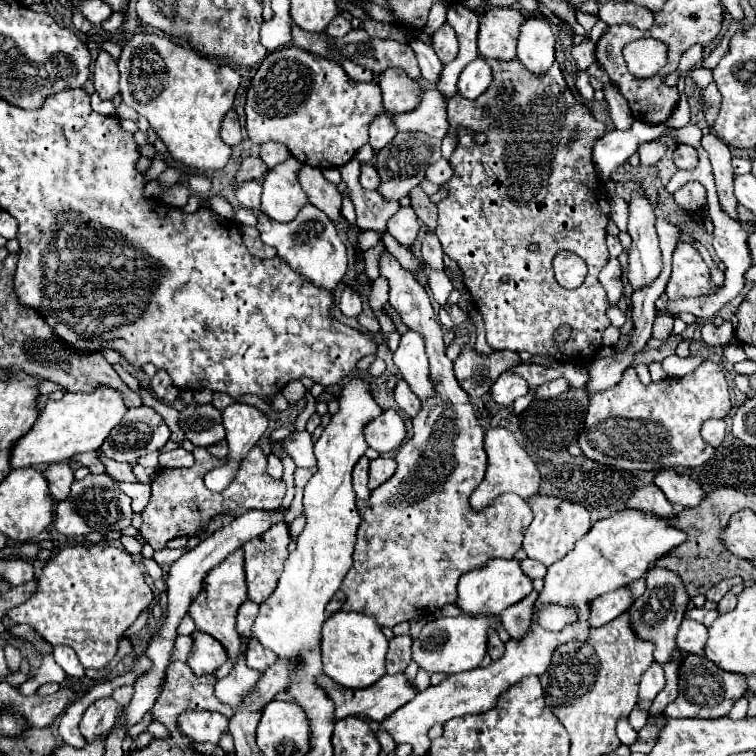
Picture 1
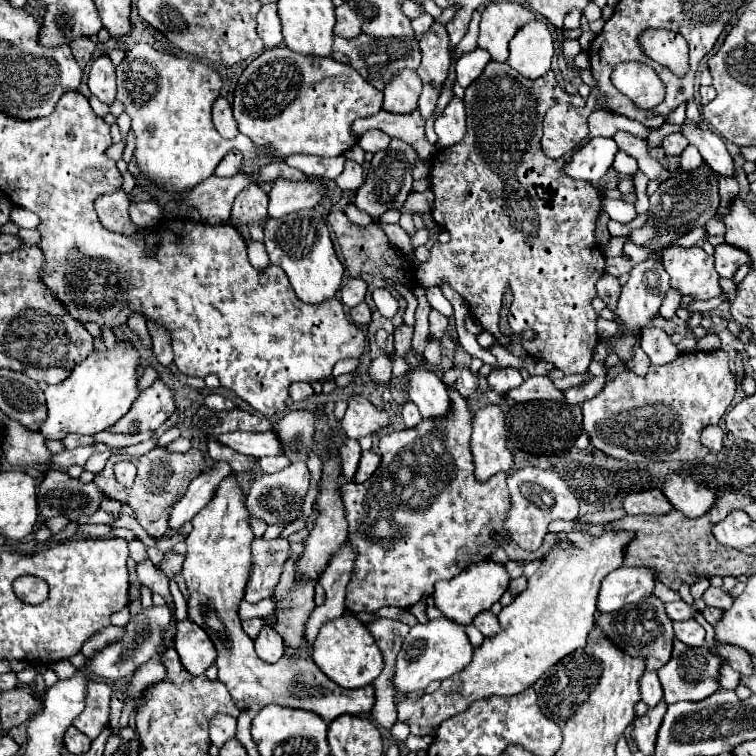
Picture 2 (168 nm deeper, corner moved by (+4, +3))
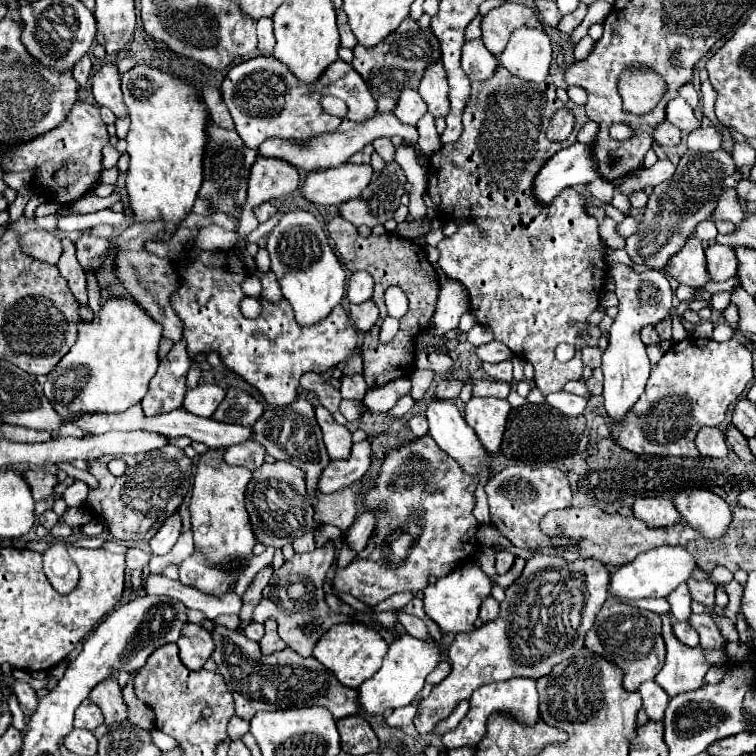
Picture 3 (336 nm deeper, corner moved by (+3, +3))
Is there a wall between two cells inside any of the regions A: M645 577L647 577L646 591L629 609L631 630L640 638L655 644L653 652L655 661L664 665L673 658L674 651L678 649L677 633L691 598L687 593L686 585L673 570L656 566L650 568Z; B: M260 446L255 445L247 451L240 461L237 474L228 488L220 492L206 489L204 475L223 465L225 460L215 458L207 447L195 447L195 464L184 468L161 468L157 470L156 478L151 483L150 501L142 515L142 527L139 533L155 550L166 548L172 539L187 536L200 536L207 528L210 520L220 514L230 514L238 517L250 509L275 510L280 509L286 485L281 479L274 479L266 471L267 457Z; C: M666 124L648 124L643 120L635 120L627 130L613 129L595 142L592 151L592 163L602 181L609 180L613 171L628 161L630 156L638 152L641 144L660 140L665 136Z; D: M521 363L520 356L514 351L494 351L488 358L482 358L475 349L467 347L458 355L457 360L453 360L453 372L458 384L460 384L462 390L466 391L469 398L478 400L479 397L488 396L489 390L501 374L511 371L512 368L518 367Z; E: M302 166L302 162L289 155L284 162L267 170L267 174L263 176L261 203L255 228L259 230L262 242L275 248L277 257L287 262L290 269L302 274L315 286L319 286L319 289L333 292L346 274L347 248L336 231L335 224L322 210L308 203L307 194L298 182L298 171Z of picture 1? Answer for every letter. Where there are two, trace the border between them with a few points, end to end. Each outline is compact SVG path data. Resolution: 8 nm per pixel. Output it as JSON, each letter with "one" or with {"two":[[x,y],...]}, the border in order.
{"A":"one","B":"one","C":"one","D":"one","E":{"two":[[307,203],[289,221],[278,221],[263,212],[259,213]]}}

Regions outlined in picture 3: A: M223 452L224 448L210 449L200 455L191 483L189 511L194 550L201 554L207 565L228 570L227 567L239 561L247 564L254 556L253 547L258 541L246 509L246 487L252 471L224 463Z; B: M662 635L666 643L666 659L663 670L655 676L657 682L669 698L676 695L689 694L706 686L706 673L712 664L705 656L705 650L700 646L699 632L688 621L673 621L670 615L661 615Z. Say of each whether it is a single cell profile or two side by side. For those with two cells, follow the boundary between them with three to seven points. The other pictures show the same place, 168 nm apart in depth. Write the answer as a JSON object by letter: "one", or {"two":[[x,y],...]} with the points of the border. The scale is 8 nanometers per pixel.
{"A":"one","B":{"two":[[673,621],[671,624],[672,632],[682,642],[692,647],[700,646]]}}

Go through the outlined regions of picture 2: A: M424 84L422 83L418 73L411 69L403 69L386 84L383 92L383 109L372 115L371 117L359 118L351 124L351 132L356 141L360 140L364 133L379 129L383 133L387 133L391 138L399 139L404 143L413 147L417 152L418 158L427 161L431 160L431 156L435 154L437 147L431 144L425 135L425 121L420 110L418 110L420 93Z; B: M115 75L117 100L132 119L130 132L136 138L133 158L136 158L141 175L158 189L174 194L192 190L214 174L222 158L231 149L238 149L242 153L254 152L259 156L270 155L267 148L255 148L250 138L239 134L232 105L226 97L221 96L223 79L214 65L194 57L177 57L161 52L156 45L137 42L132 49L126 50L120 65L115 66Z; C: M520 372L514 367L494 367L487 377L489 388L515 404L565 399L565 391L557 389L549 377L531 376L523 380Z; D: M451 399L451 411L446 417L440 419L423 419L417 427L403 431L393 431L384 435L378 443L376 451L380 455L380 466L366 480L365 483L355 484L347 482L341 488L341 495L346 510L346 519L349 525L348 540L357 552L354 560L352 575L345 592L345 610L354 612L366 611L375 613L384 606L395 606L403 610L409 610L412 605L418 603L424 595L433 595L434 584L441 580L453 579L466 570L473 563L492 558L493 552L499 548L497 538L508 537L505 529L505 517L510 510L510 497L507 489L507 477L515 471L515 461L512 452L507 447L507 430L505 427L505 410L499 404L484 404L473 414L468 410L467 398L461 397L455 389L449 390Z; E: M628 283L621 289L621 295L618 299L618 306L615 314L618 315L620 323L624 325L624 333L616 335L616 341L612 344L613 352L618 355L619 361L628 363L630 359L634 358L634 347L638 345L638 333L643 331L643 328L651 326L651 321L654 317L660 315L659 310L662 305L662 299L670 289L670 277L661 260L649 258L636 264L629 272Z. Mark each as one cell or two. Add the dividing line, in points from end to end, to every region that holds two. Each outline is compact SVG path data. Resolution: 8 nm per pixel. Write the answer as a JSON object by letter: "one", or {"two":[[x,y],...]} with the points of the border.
{"A":{"two":[[383,109],[398,114],[407,114],[417,110]]},"B":{"two":[[220,96],[213,102],[210,109],[214,129],[227,138],[234,138],[239,134]]},"C":{"two":[[523,380],[517,386],[508,389],[501,396]]},"D":{"two":[[473,414],[469,447],[474,475],[480,481],[485,481],[499,470],[507,474]]},"E":"one"}

